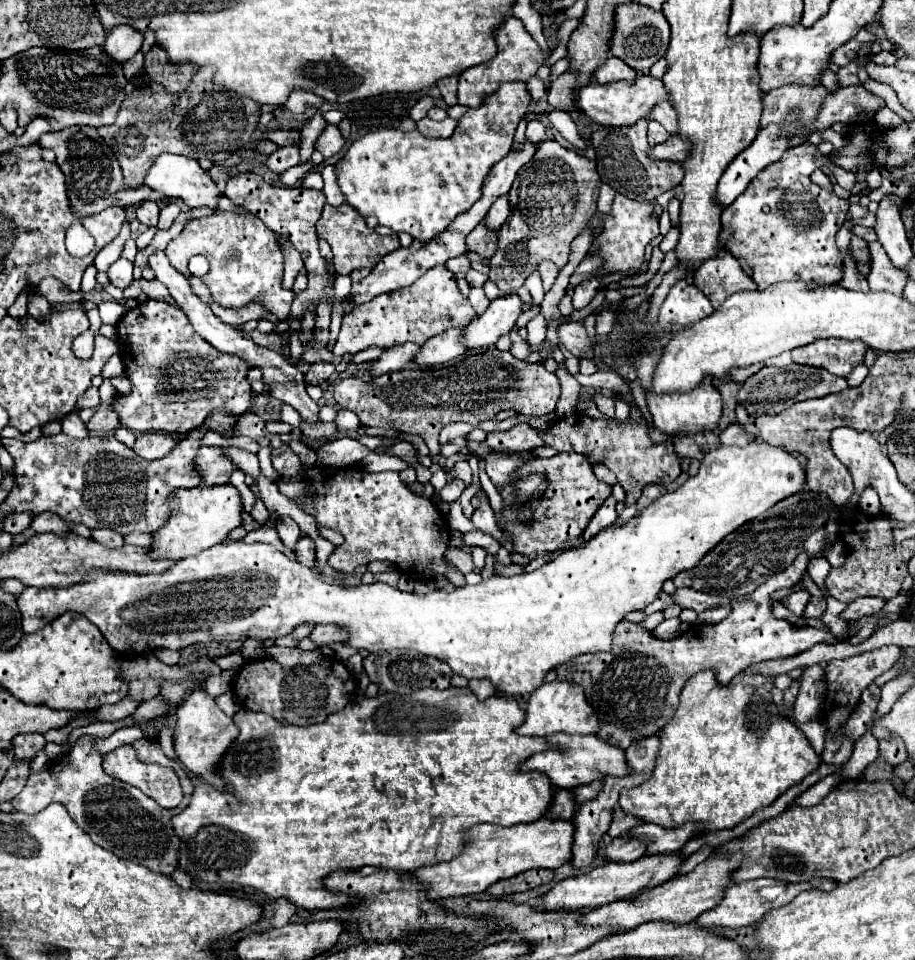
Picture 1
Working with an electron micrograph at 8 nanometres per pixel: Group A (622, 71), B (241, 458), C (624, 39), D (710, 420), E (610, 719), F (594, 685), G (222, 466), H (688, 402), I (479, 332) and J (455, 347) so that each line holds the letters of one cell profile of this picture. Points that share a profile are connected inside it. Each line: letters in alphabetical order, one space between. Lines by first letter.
A
B
C
D H
E F
G
I
J

